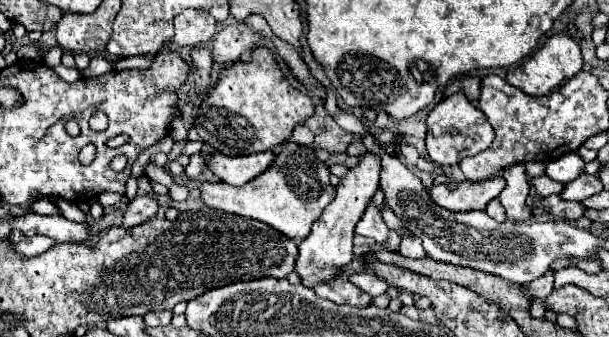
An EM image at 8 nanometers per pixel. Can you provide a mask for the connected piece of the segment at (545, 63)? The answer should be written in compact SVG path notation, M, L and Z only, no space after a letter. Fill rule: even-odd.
M556 34L556 36L550 36L546 44L540 50L536 50L530 58L526 58L520 66L508 70L506 82L530 96L544 96L554 92L560 84L566 84L580 70L582 70L582 56L580 56L578 44L564 34Z

